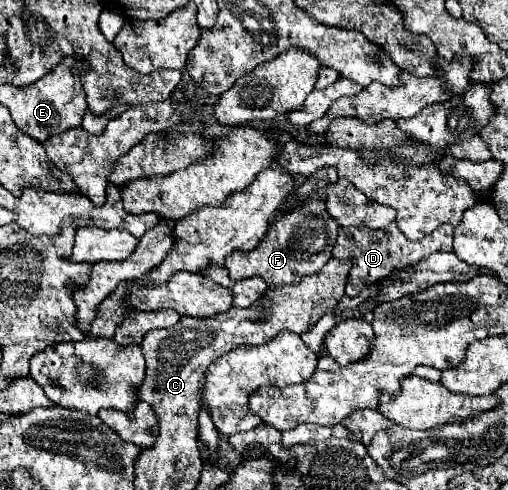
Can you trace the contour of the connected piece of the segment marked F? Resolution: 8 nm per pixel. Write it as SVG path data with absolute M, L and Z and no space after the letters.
M311 201L289 211L285 217L279 217L261 239L259 249L255 247L249 253L233 253L225 259L225 267L233 281L261 277L271 285L295 285L305 275L317 273L331 259L337 231L339 225L329 217L329 213L325 213L325 205L321 205L321 201Z

